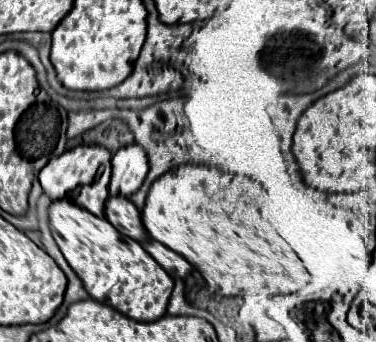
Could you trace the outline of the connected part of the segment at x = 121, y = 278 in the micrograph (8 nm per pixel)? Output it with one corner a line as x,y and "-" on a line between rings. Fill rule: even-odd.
68,200
52,202
48,212
52,238
94,300
104,302
138,322
154,322
166,314
174,280
136,240
120,236
120,232
116,232
108,220
90,214

